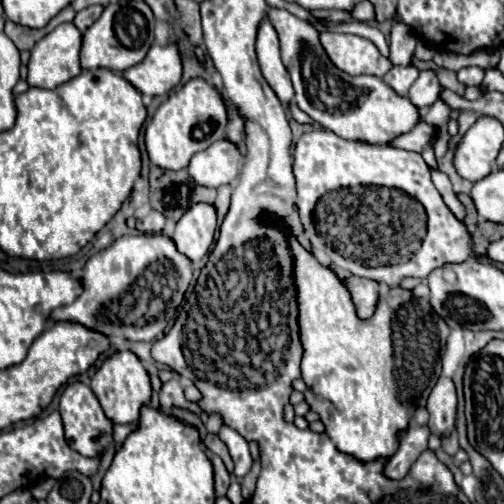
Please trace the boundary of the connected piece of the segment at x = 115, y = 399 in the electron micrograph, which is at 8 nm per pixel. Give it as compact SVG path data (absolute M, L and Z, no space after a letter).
M120 351L108 357L102 363L102 367L94 373L90 381L90 389L100 401L106 417L110 417L114 423L136 423L140 419L140 407L150 405L150 399L152 399L150 377L144 365L140 363L140 359L130 351Z

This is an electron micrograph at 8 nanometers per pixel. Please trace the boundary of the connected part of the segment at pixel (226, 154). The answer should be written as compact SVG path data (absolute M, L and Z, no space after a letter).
M228 139L212 143L212 147L196 153L188 165L192 179L204 187L220 187L238 177L244 155L240 147Z

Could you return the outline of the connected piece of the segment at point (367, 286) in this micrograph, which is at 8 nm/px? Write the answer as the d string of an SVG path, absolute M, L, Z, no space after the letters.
M346 277L344 285L348 287L350 295L352 295L352 303L356 307L356 313L360 315L360 319L370 319L372 311L376 311L376 303L380 299L380 285L372 279L364 279L364 277Z

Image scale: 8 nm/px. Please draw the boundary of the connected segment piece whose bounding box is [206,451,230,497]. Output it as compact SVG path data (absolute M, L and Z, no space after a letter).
M206 451L206 455L208 455L208 459L210 459L212 467L214 467L214 489L216 489L216 495L222 497L222 495L226 495L226 489L230 485L230 475L228 475L228 471L226 471L226 467L224 467L224 463L222 463L222 459L218 455L214 455L210 451Z

